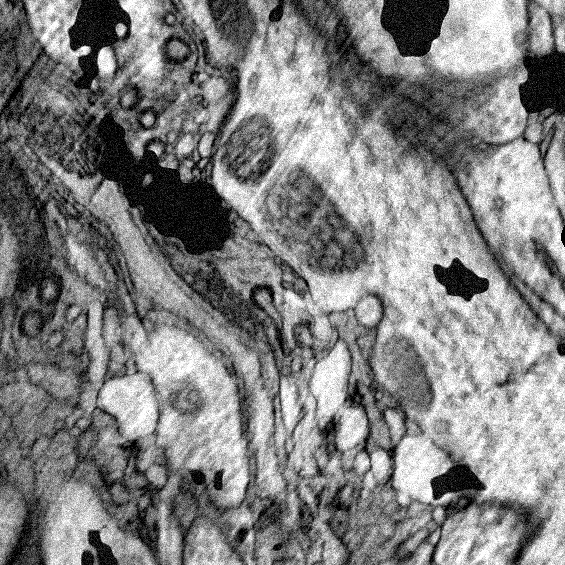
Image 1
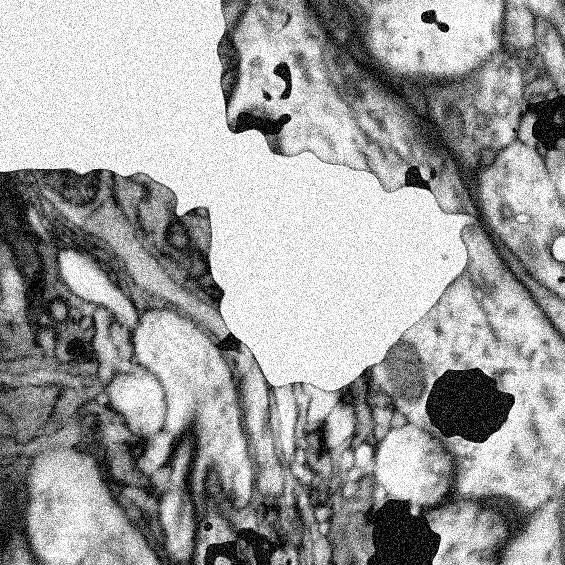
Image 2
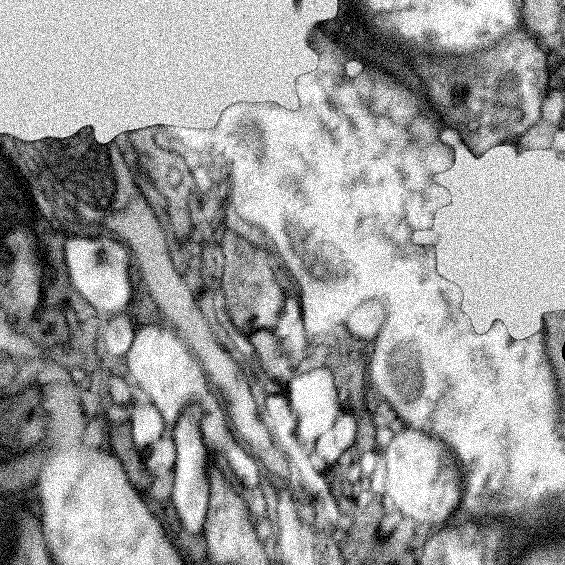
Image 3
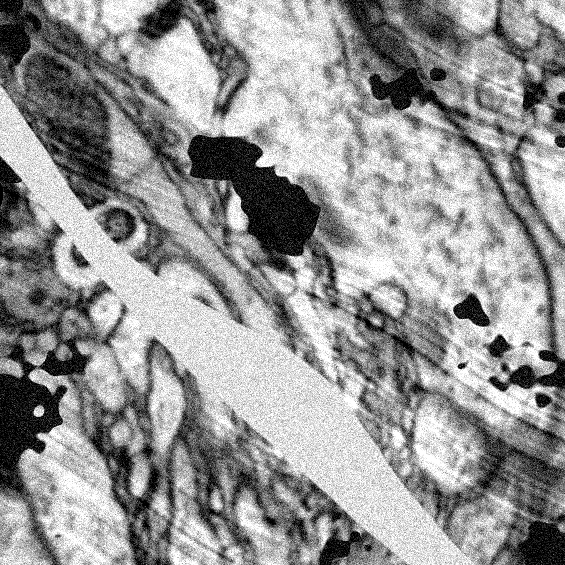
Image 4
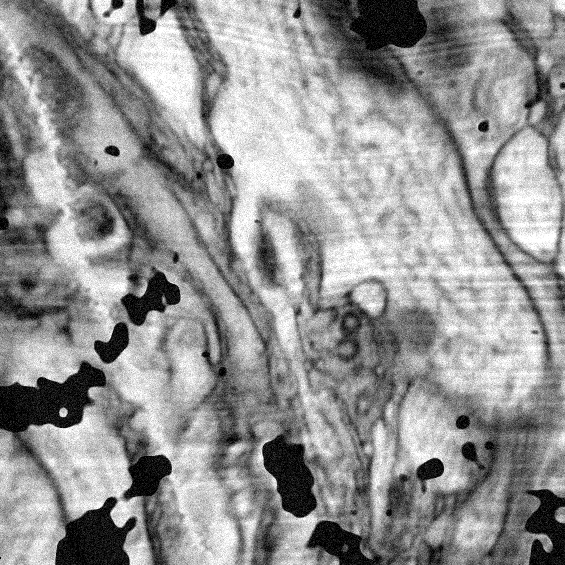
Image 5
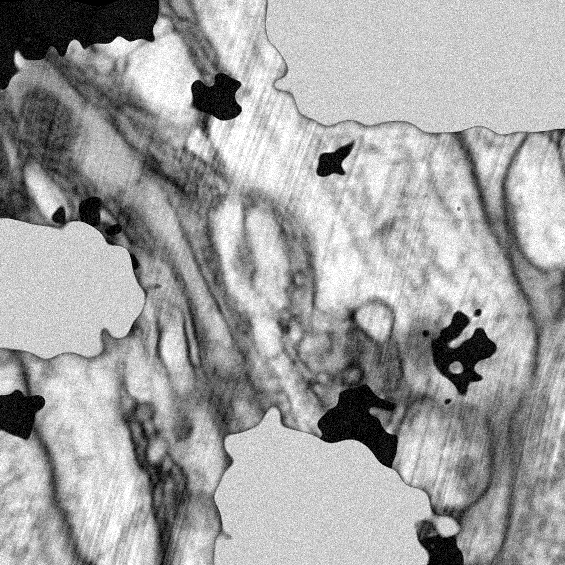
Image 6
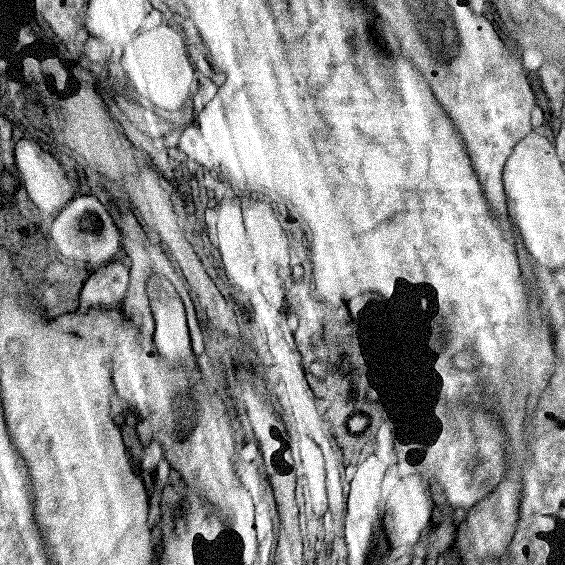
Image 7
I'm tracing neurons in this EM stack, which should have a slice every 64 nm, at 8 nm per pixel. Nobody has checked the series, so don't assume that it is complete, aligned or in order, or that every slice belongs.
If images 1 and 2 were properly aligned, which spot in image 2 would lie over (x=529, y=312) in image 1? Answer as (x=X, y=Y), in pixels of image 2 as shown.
(x=535, y=304)

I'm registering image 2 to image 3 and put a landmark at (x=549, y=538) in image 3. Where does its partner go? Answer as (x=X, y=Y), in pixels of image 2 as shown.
(x=552, y=514)

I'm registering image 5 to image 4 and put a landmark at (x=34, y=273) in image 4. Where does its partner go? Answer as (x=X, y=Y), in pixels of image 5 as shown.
(x=26, y=257)

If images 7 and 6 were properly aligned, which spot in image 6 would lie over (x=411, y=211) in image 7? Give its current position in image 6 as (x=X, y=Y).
(x=410, y=218)

